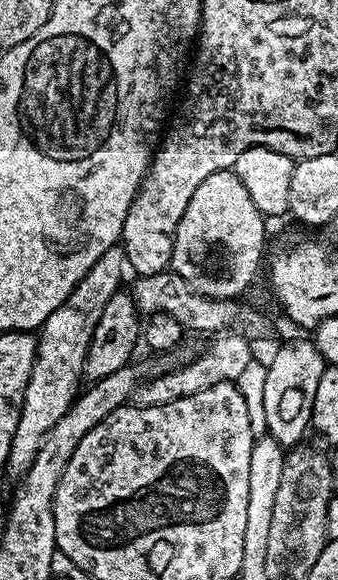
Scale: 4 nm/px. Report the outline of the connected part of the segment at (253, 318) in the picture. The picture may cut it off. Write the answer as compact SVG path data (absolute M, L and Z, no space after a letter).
M172 271L156 273L150 277L137 277L134 282L134 285L131 286L133 302L137 304L137 308L142 314L166 313L171 315L171 319L175 319L186 331L193 332L194 329L197 333L217 335L241 324L240 328L250 338L256 339L265 329L263 314L256 313L253 309L244 309L240 305L242 302L237 299L224 301L218 297L205 297L201 293L195 293L185 284L185 280L179 274Z

